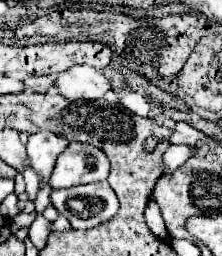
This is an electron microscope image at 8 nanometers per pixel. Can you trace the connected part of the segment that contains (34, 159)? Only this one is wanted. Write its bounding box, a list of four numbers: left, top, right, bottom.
[27,132,67,184]

